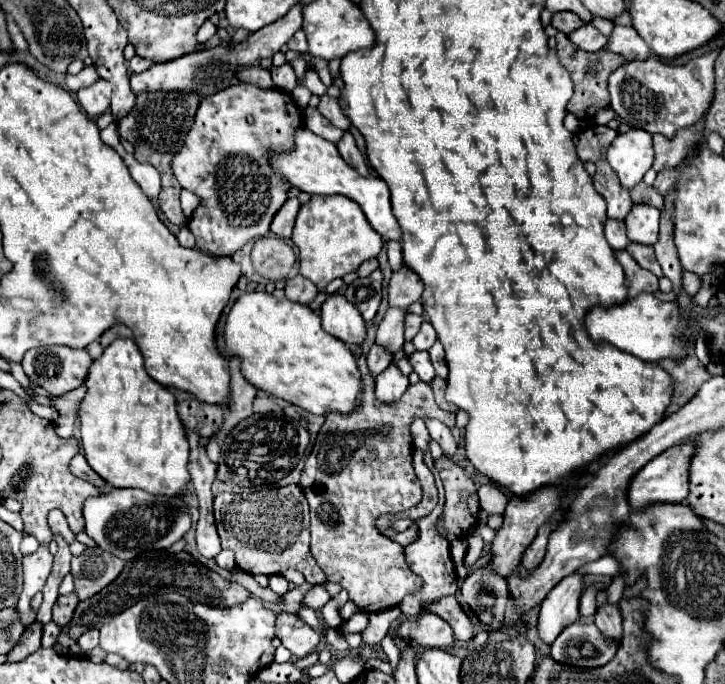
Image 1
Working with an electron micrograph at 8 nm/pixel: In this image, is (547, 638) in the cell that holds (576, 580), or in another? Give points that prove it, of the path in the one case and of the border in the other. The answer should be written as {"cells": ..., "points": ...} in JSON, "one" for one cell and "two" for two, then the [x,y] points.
{"cells":"one","points":[[548,626]]}

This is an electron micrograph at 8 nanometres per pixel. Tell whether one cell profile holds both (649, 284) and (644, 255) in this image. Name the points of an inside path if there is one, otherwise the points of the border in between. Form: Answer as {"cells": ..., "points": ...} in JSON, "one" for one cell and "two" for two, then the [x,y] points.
{"cells":"two","points":[[627,250],[629,255],[640,265],[640,268],[654,273],[659,278]]}

